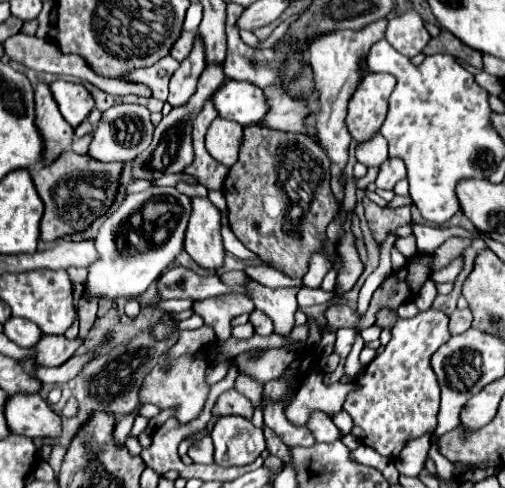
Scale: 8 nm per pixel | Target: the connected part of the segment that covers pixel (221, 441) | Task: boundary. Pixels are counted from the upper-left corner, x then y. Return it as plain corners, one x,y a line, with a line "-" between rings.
218,417
210,433
214,441
214,463
222,467
248,465
264,449
264,433
246,417

